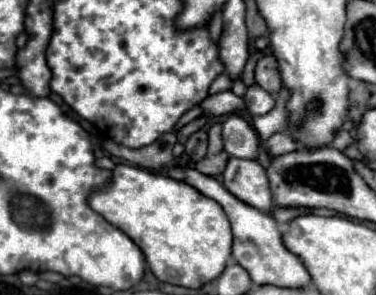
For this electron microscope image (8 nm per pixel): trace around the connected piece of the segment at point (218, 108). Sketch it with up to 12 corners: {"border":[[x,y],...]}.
{"border":[[233,91],[207,95],[199,103],[205,117],[243,109]]}

